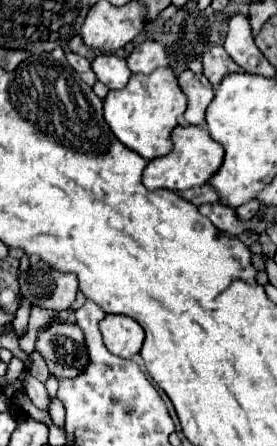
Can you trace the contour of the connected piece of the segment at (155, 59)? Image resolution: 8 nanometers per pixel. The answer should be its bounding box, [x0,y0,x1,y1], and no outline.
[127,40,169,74]

